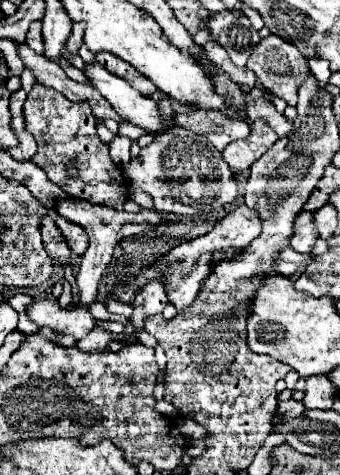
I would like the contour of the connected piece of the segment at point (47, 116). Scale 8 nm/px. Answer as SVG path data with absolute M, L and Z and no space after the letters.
M34 82L24 104L24 118L28 132L38 144L32 162L40 166L54 184L60 184L64 192L80 200L124 210L124 202L128 200L124 170L112 162L108 144L96 136L96 118L86 102L70 102L60 92Z

